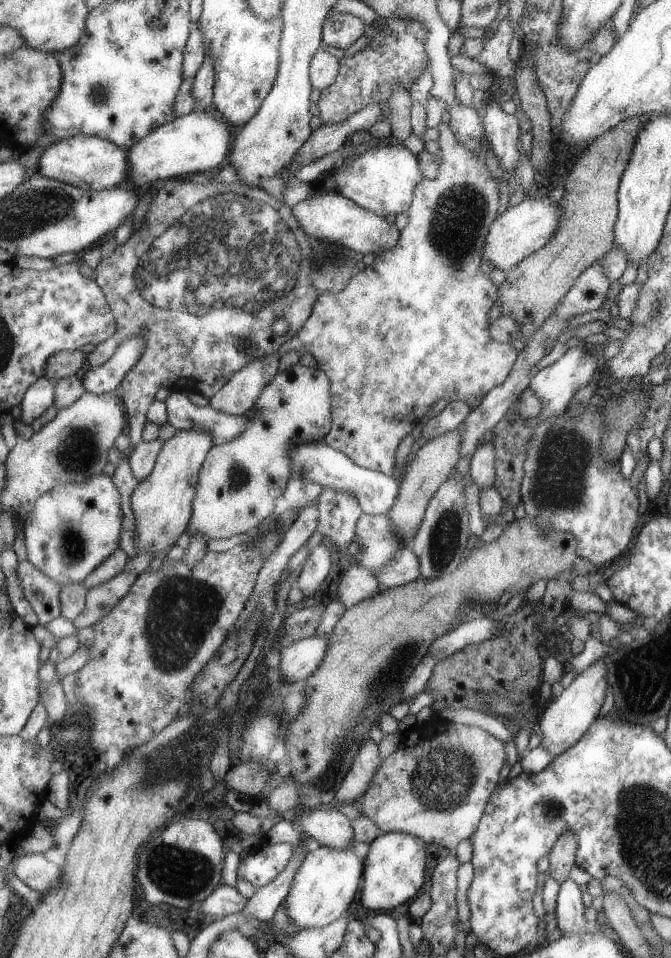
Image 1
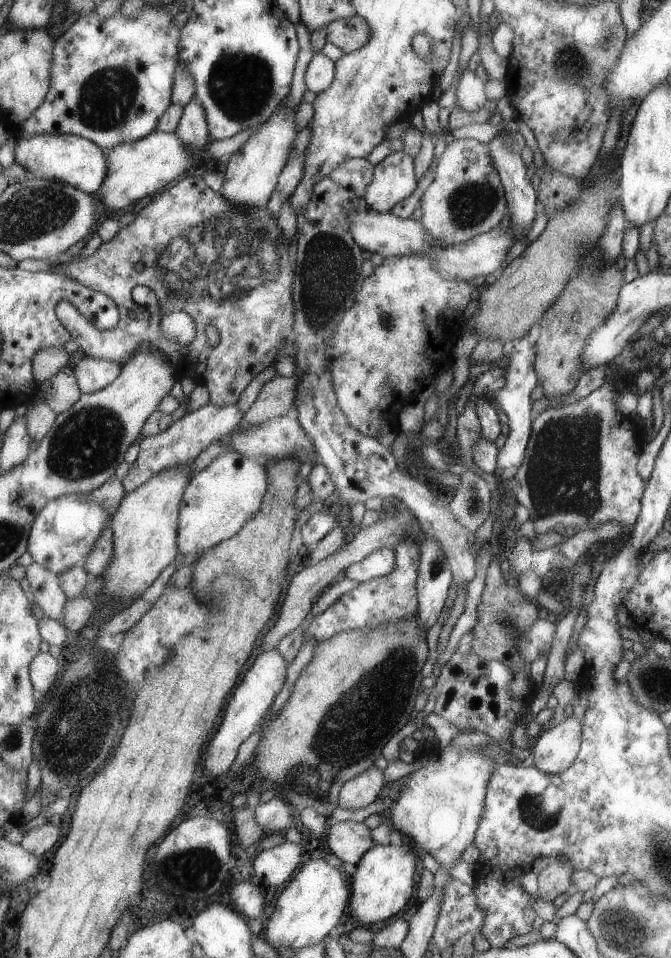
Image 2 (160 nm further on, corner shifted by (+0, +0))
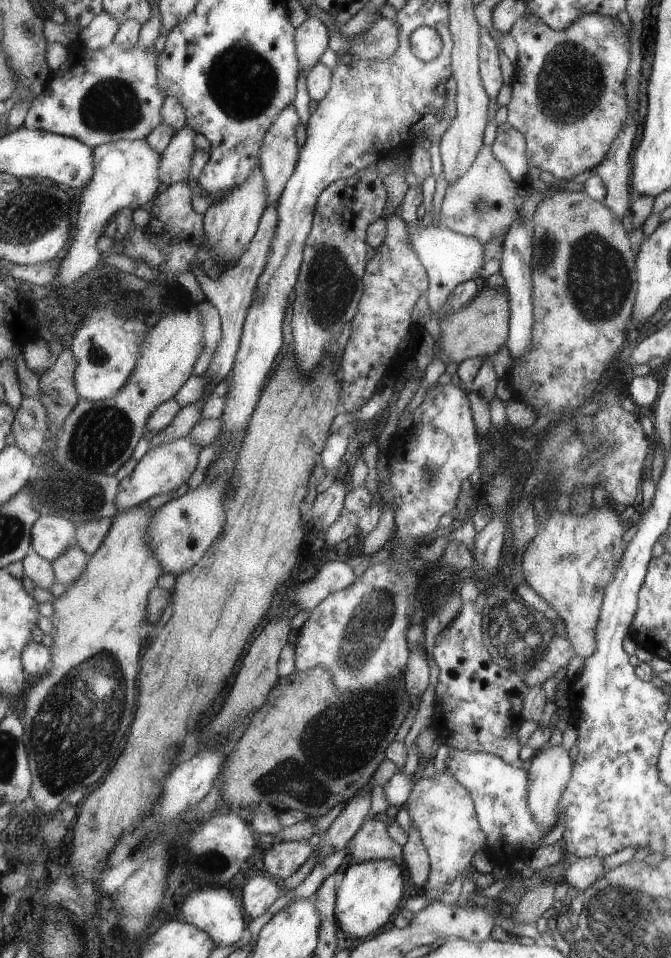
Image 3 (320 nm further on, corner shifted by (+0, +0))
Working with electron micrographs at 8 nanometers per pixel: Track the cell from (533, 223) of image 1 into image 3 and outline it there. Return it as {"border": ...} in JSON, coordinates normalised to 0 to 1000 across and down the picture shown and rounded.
{"border":[[[621,232],[615,237],[608,238],[607,249],[621,262],[626,270],[630,272],[630,280],[635,281],[635,287],[639,292],[639,300],[633,303],[638,320],[641,322],[639,334],[629,340],[638,347],[651,359],[656,350],[653,339],[653,326],[657,323],[666,307],[686,294],[709,290],[709,286],[717,280],[720,272],[720,253],[702,247],[677,243],[672,239],[653,237],[630,237]]]}

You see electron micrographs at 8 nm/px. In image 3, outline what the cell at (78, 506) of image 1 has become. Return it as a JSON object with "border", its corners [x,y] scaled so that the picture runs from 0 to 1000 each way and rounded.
{"border":[[[95,537],[61,538],[48,555],[49,574],[79,587],[113,566],[116,547]]]}

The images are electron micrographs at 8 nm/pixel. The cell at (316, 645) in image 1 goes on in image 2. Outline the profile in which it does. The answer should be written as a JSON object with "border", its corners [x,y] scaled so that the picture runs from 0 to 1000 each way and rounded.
{"border":[[[414,677],[389,681],[383,689],[373,695],[362,712],[356,714],[347,729],[341,731],[338,749],[332,752],[332,756],[326,758],[326,764],[311,777],[304,797],[314,809],[335,811],[343,807],[341,803],[356,787],[359,777],[386,761],[389,752],[395,749],[395,745],[401,743],[410,729],[425,715],[431,696],[432,692],[425,689],[425,685]]]}

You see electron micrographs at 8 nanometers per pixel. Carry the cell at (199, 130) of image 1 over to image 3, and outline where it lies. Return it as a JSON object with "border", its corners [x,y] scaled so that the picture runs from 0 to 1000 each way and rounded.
{"border":[[[180,145],[140,154],[140,186],[121,201],[113,240],[100,265],[92,268],[86,284],[89,299],[85,299],[85,306],[89,305],[88,300],[97,301],[109,296],[154,271],[154,265],[145,255],[156,242],[156,237],[170,230],[177,219],[210,217],[213,213],[235,205],[241,190],[237,182],[240,171],[241,161],[230,156],[219,145]]]}

